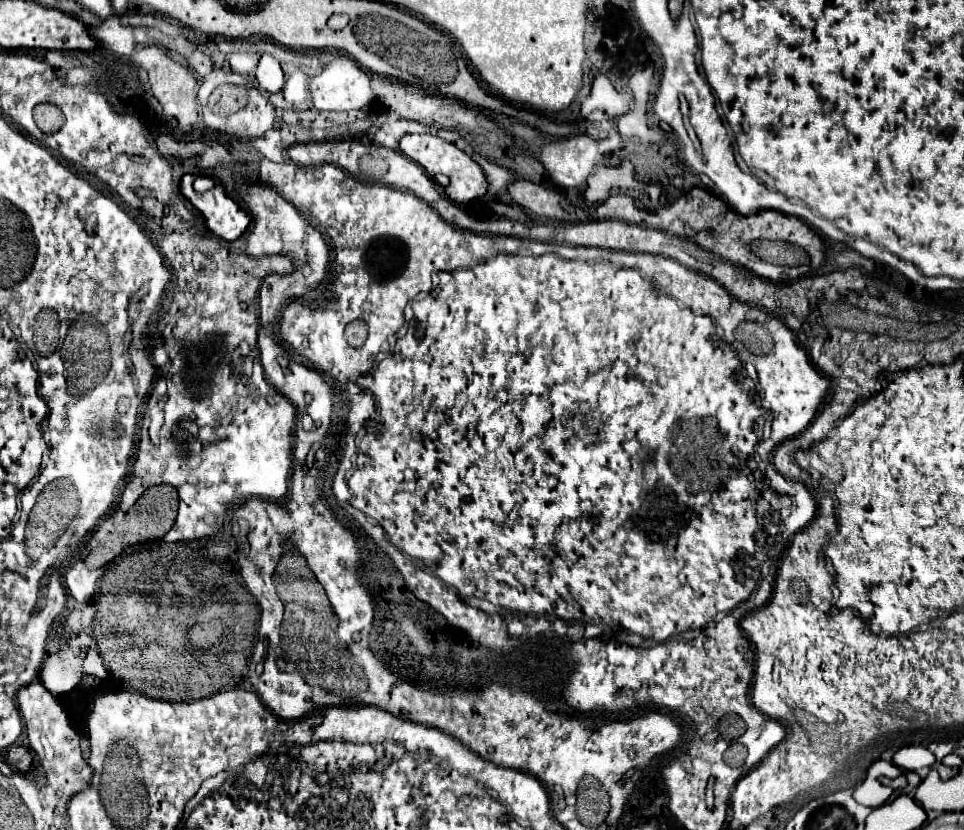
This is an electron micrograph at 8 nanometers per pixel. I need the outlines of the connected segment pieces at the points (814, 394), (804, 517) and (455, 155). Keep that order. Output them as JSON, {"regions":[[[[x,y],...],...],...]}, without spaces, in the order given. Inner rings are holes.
{"regions":[[[[771,319],[763,329],[753,329],[753,351],[749,353],[753,355],[757,377],[765,391],[765,399],[771,403],[773,415],[771,437],[757,445],[759,455],[771,455],[781,441],[805,431],[829,389],[829,379],[811,365],[805,349],[801,349],[793,339],[793,333],[777,319]]],[[[767,463],[767,469],[765,469],[765,477],[769,479],[769,485],[771,485],[771,489],[775,491],[776,494],[783,497],[780,499],[780,504],[777,503],[777,499],[775,499],[776,503],[773,506],[773,509],[779,511],[780,514],[780,533],[783,539],[790,539],[792,535],[795,535],[807,521],[811,521],[811,517],[815,517],[815,509],[817,509],[817,505],[815,505],[815,499],[813,499],[813,495],[809,493],[809,489],[807,487],[803,487],[801,483],[793,483],[791,479],[783,479],[783,475],[781,473],[777,473],[775,469],[773,469],[773,465],[771,463]]],[[[405,135],[399,143],[399,149],[401,153],[405,153],[407,157],[411,157],[415,163],[423,165],[427,169],[427,173],[431,177],[443,173],[443,175],[449,175],[451,177],[451,187],[445,189],[445,193],[449,195],[451,201],[455,203],[469,203],[473,199],[479,199],[487,193],[487,177],[481,169],[479,163],[475,163],[465,151],[461,151],[459,147],[455,147],[453,143],[437,137],[437,135]]]]}

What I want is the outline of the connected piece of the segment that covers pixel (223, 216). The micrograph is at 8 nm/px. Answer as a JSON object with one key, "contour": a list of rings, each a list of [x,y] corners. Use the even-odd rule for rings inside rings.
{"contour":[[[185,175],[181,179],[181,193],[195,205],[195,209],[203,215],[205,227],[225,239],[225,241],[235,241],[239,239],[247,225],[251,223],[251,217],[231,199],[225,195],[225,189],[221,185],[215,185],[203,193],[197,193],[193,189],[193,175]]]}

